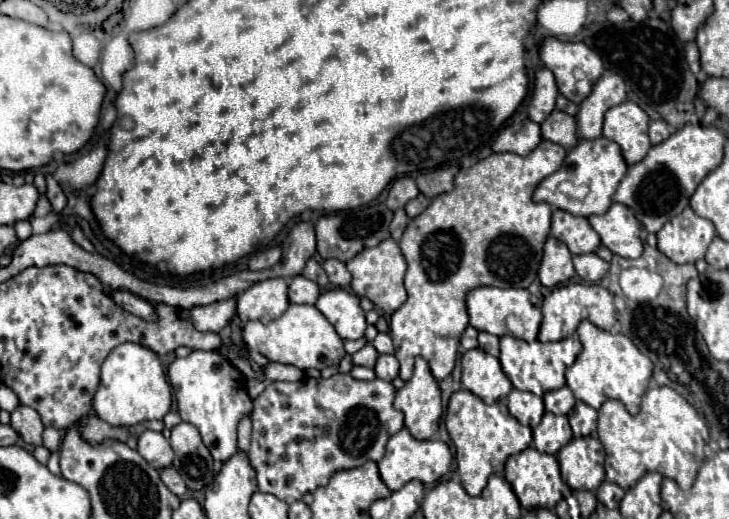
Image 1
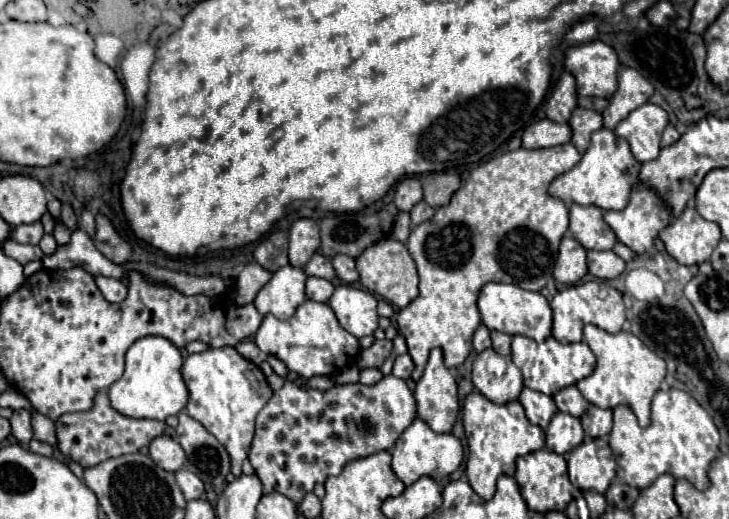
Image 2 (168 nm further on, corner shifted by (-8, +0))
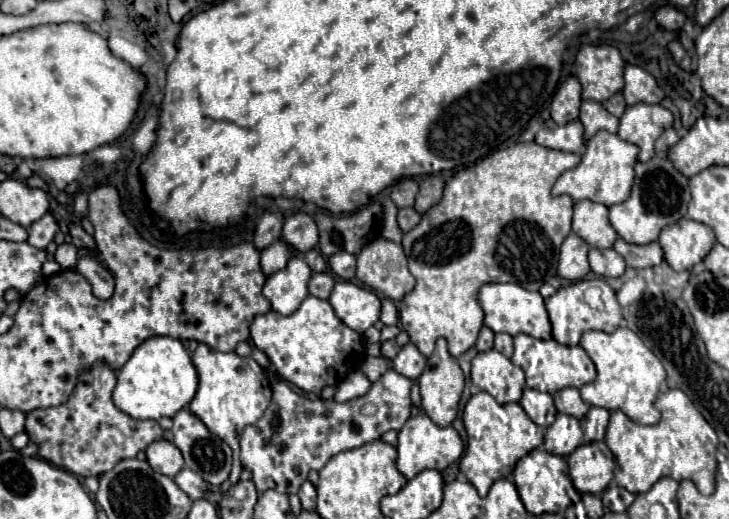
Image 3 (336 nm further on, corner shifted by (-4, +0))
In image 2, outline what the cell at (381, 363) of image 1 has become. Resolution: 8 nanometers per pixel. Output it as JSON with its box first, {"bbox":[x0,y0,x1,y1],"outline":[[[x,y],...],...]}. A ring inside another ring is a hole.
{"bbox":[392,354,414,380],"outline":[[[402,354],[402,356],[396,358],[392,374],[398,376],[398,378],[402,378],[402,380],[408,380],[410,374],[412,374],[412,370],[414,370],[414,362],[412,362],[410,354]]]}

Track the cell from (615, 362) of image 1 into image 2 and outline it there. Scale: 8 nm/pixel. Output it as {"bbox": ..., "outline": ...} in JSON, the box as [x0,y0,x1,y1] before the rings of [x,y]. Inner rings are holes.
{"bbox":[576,324,666,428],"outline":[[[588,324],[584,326],[584,342],[596,354],[594,372],[576,384],[578,390],[584,394],[584,398],[598,408],[616,408],[624,404],[636,414],[638,424],[642,428],[648,426],[650,400],[658,392],[660,382],[666,376],[666,362],[658,358],[652,350],[648,350],[648,346],[644,346],[644,342],[630,332],[610,334],[606,330],[600,330],[598,326]]]}

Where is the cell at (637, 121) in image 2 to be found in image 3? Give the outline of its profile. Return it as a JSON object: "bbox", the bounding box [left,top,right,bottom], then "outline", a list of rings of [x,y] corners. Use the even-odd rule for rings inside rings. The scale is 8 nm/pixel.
{"bbox":[618,104,672,162],"outline":[[[634,104],[620,118],[618,136],[640,148],[638,162],[648,162],[654,156],[656,138],[672,126],[670,110],[658,104]]]}

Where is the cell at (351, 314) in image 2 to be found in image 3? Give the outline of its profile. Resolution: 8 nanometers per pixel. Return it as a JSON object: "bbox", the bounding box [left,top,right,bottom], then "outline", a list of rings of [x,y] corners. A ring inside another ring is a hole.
{"bbox":[328,282,380,334],"outline":[[[338,282],[328,298],[336,316],[358,334],[364,334],[380,316],[380,298],[352,282]]]}

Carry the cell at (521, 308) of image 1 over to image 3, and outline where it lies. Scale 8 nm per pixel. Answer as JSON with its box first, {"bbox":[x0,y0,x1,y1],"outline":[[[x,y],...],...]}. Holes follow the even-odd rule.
{"bbox":[478,284,552,338],"outline":[[[484,284],[478,292],[478,302],[484,310],[484,324],[494,332],[506,332],[510,336],[528,334],[532,338],[552,338],[548,312],[540,292],[530,292],[518,284]]]}

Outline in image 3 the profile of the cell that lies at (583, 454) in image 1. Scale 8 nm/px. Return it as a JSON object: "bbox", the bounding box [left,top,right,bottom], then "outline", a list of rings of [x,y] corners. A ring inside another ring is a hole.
{"bbox":[568,441,614,494],"outline":[[[604,441],[578,446],[568,458],[568,472],[578,492],[602,494],[614,478],[614,456]]]}

